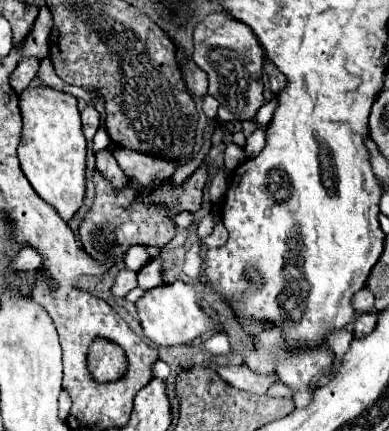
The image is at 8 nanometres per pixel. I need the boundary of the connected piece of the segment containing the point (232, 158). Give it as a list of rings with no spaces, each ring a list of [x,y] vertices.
[[[230,143],[228,147],[226,147],[226,153],[224,153],[224,161],[226,161],[226,169],[234,169],[234,167],[238,167],[240,163],[244,163],[244,149],[242,147],[238,147],[238,145],[234,145],[234,143]]]

